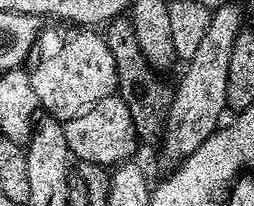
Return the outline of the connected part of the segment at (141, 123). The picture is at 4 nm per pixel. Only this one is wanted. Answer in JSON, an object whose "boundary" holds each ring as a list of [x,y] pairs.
{"boundary":[[[117,17],[107,24],[103,37],[108,42],[110,53],[114,53],[116,66],[116,86],[126,109],[130,109],[130,121],[134,121],[137,140],[152,143],[161,138],[164,123],[168,119],[168,110],[172,104],[173,88],[164,80],[165,76],[149,65],[138,49],[134,29],[127,18]]]}

